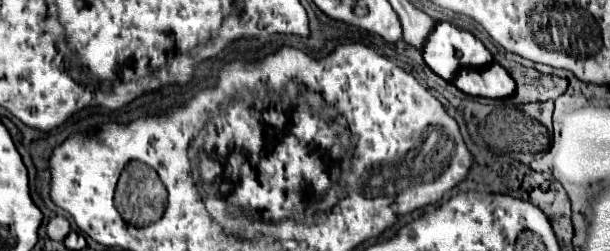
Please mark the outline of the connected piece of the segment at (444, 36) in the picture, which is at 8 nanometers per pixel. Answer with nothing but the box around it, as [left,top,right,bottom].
[424,23,494,81]

